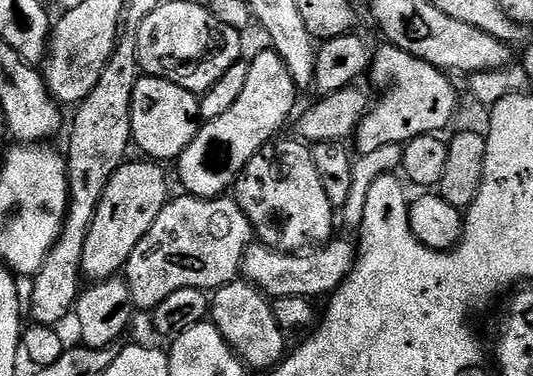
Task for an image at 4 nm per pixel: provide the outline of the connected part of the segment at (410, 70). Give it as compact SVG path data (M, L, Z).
M383 43L379 50L374 50L370 61L369 78L379 89L387 89L383 93L383 98L379 102L370 106L369 112L364 117L359 129L355 132L353 145L360 154L366 155L373 151L378 151L381 147L389 144L399 144L404 146L414 137L421 135L442 134L443 128L455 117L455 108L459 105L459 97L455 94L455 89L451 86L452 78L444 70L437 68L436 65L425 63L405 51L401 51L397 46L390 43Z

